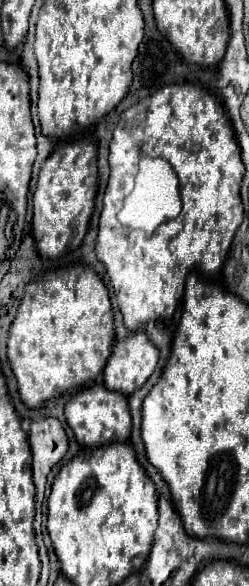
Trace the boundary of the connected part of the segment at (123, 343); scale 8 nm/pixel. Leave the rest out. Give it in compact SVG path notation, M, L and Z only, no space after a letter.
M143 330L129 334L127 338L115 342L103 370L103 382L109 390L129 396L147 382L157 366L157 360L159 352Z

